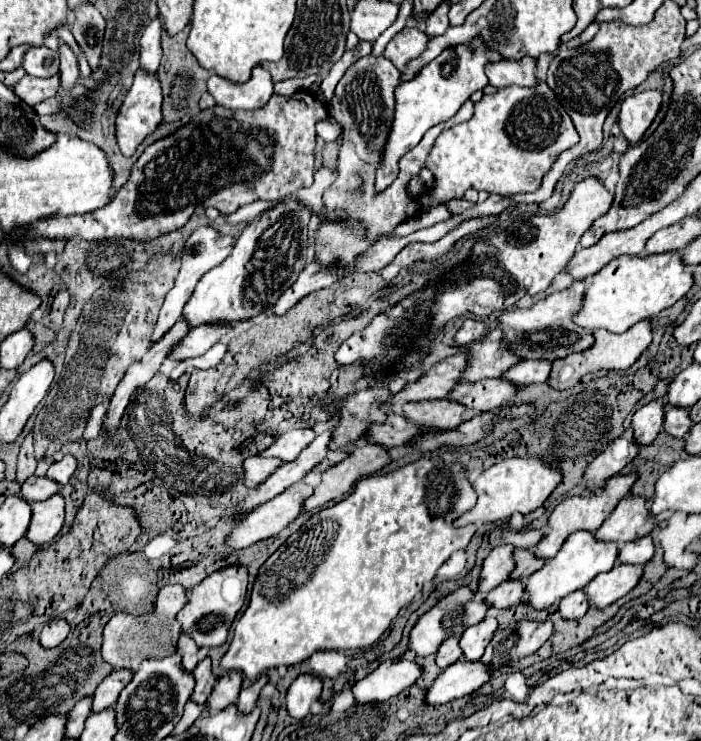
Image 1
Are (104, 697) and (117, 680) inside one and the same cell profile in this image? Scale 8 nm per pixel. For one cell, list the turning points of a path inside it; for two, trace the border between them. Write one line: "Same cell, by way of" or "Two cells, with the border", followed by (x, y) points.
Same cell, by way of (114, 691)

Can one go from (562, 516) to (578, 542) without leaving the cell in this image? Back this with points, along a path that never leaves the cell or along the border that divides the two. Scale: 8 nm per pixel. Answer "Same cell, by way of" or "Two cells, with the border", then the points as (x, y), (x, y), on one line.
Two cells, with the border (546, 560), (555, 557), (555, 555), (561, 550), (561, 547), (565, 544), (567, 537), (570, 537), (573, 533), (576, 533), (580, 530), (594, 532)

